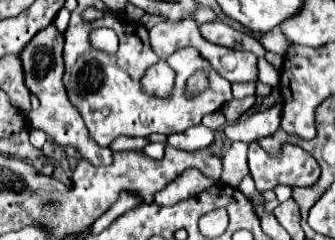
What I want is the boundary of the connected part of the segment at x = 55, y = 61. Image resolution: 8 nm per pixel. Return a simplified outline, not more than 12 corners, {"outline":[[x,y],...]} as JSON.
{"outline":[[48,25],[20,53],[40,99],[32,127],[92,165],[112,163],[66,97],[64,37]]}

